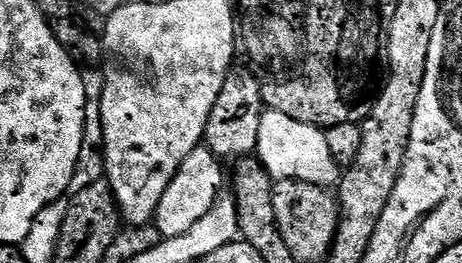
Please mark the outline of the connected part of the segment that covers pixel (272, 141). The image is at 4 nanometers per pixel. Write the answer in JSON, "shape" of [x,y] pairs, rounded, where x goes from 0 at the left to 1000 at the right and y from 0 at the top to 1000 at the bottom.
{"shape":[[[574,414],[565,441],[550,586],[597,684],[634,677],[719,715],[729,703],[740,662],[723,593],[714,593],[714,563],[706,551],[706,517],[695,483],[654,471],[654,456],[628,456],[628,441],[617,441],[613,426],[584,414]]]}

